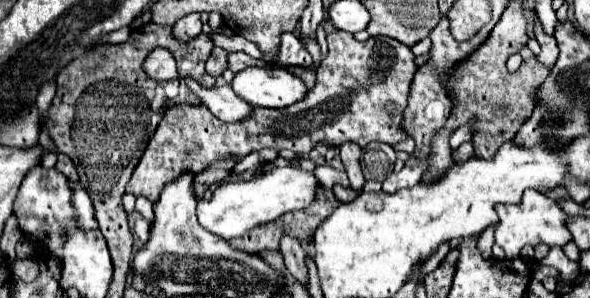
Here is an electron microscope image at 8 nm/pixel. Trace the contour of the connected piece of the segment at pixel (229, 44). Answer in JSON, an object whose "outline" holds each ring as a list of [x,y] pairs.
{"outline":[[[208,23],[203,24],[202,31],[208,35],[216,35],[216,39],[213,39],[214,45],[228,52],[244,52],[255,59],[260,59],[262,56],[257,45],[248,41],[242,35],[233,34],[231,36],[225,36],[214,31]]]}

